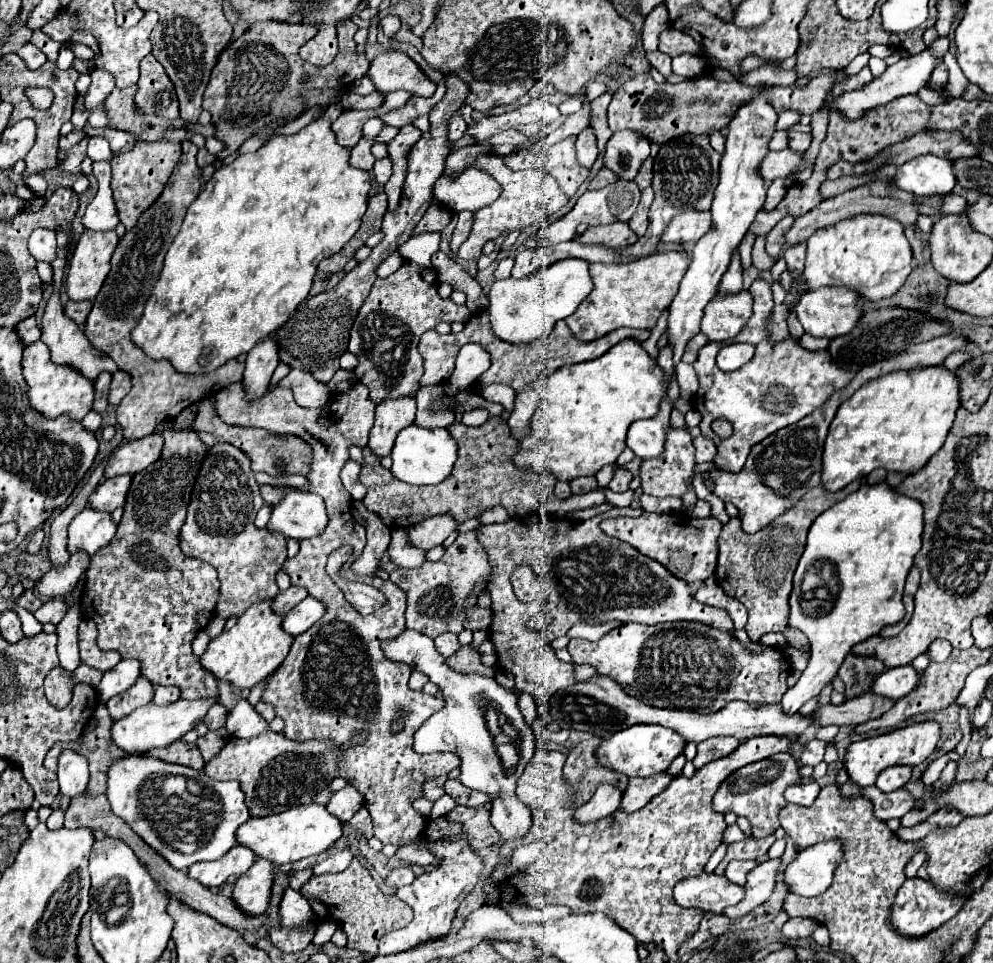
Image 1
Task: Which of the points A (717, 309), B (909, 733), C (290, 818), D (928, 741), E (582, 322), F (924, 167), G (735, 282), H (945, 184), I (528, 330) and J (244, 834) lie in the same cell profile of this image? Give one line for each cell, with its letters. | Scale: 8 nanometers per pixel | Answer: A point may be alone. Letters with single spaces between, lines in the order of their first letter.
A
B D
C J
E
F H
G
I

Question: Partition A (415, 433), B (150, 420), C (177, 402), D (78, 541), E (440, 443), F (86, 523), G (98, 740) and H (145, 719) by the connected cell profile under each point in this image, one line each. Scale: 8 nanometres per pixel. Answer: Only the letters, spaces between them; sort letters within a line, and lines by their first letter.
A E
B C
D F
G
H

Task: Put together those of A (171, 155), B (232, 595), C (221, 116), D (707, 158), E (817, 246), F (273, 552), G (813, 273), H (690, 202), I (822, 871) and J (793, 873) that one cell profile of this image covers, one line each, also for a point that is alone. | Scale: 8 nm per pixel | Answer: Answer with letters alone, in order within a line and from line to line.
A
B F
C
D H
E G
I J

